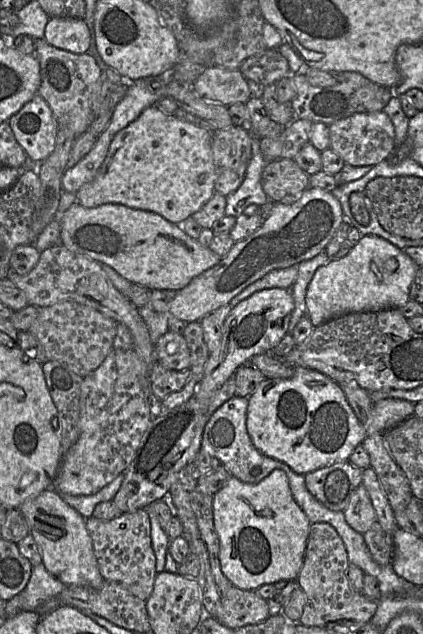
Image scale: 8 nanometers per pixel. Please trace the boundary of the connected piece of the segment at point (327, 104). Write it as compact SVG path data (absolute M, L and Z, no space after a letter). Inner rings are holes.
M301 71L292 74L292 81L295 85L295 97L290 102L290 105L295 119L330 125L355 113L383 111L389 100L396 95L393 92L393 88L373 83L360 73L347 71L335 74L337 75L336 84L325 88L311 85Z

